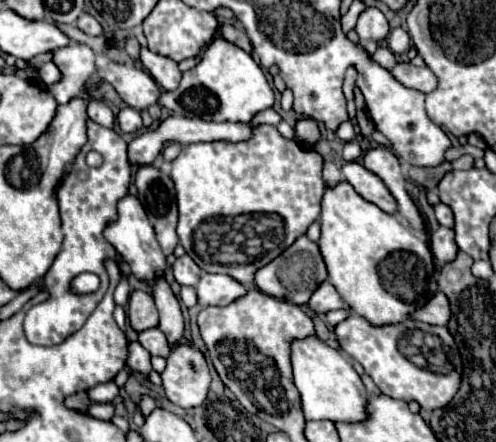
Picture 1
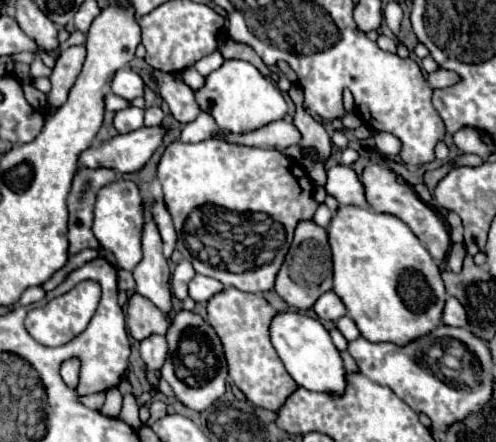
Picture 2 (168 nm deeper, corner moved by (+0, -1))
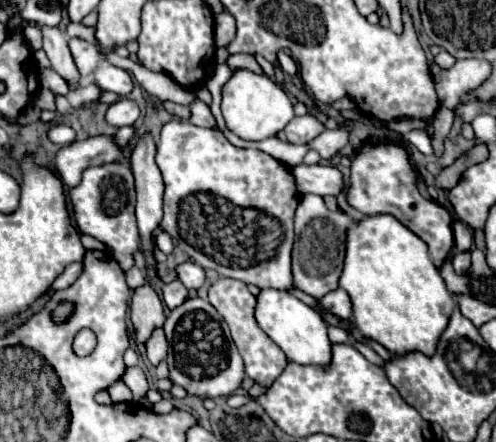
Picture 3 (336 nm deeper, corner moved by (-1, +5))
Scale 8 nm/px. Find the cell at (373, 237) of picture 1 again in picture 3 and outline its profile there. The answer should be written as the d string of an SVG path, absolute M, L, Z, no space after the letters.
M386 213L366 215L346 231L346 257L338 285L352 299L352 311L358 331L364 337L372 337L374 341L378 341L390 353L408 353L412 349L432 353L456 305L454 295L446 289L440 271L430 259L428 245L396 217Z

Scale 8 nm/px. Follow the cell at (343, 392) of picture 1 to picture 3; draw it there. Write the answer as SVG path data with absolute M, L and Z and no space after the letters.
M262 289L256 305L256 321L260 329L284 351L288 361L298 365L328 367L332 361L332 343L328 339L328 325L320 313L304 305L300 299L288 295L288 291Z

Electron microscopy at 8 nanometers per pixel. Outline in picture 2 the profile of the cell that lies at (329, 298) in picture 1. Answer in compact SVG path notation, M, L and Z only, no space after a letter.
M333 291L323 293L323 295L315 301L313 311L317 313L319 319L329 319L329 321L337 321L337 319L341 319L341 317L347 313L343 301L341 301Z

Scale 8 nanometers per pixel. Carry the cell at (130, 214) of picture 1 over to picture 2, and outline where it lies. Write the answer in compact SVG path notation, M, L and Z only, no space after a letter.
M117 177L113 183L105 185L97 193L95 209L93 209L93 235L97 237L99 245L115 255L117 269L133 271L133 267L139 263L141 255L141 227L145 223L145 211L143 211L143 197L139 193L139 187L123 177Z

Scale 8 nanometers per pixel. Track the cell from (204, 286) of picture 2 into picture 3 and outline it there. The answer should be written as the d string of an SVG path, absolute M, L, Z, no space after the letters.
M188 261L178 265L178 279L184 283L186 289L200 289L206 281L206 273L200 265Z

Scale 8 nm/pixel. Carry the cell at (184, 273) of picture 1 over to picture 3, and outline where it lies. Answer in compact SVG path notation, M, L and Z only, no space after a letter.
M174 279L172 283L164 285L164 287L162 287L162 293L164 293L164 303L166 303L170 309L182 305L182 303L188 299L188 289L182 285L180 279Z

